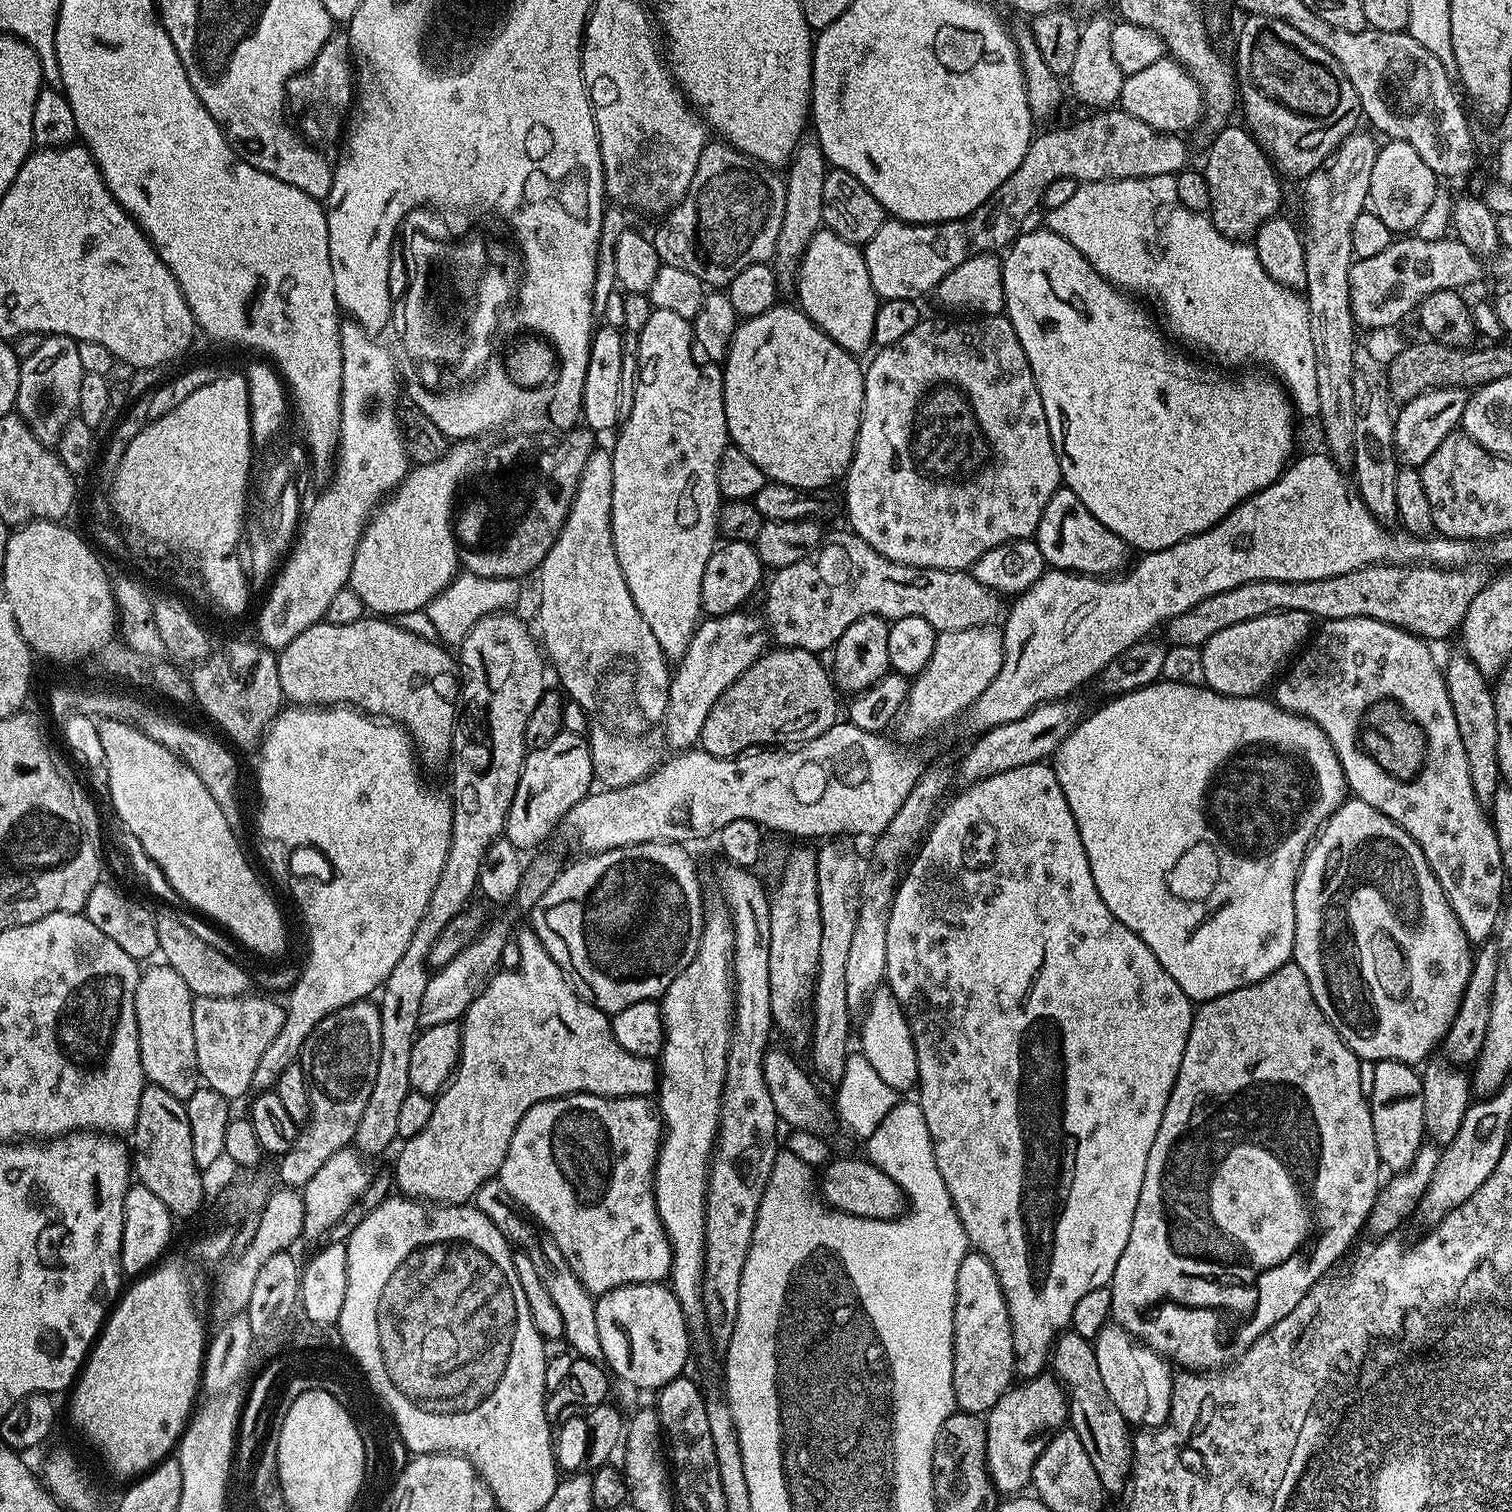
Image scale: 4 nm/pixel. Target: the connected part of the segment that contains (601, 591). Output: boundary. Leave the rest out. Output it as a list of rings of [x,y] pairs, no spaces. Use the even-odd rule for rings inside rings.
[[[597,446],[590,454],[586,462],[586,468],[582,470],[582,478],[578,482],[578,490],[574,494],[574,502],[570,506],[570,514],[566,518],[566,522],[562,526],[562,530],[558,534],[558,538],[554,542],[554,546],[550,546],[550,554],[546,554],[546,558],[540,563],[538,569],[538,577],[540,576],[540,632],[538,628],[538,636],[542,641],[543,651],[546,653],[547,659],[550,661],[550,668],[556,671],[556,676],[560,679],[559,687],[570,697],[570,700],[577,703],[588,716],[588,729],[586,739],[590,746],[590,758],[592,759],[592,775],[597,781],[600,780],[605,789],[609,788],[625,788],[638,782],[655,772],[660,767],[666,756],[666,741],[664,739],[664,718],[668,713],[668,682],[670,679],[670,664],[664,655],[664,651],[658,646],[658,638],[654,638],[654,633],[650,631],[650,626],[646,626],[646,618],[642,618],[642,614],[638,614],[638,606],[634,606],[634,598],[630,598],[630,590],[626,586],[626,578],[622,578],[622,566],[618,566],[618,554],[614,554],[614,538],[612,537],[612,491],[614,490],[614,466],[612,462],[612,453],[607,447]]]

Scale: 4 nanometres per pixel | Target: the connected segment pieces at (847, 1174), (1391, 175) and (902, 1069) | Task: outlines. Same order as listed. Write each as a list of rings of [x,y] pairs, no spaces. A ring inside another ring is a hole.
[[[834,1160],[823,1169],[824,1177],[818,1180],[819,1195],[828,1207],[871,1220],[895,1220],[905,1215],[904,1192],[889,1171],[883,1172],[878,1165],[868,1160]]]
[[[1389,139],[1374,158],[1374,170],[1370,170],[1370,190],[1368,204],[1370,211],[1377,215],[1393,234],[1408,234],[1422,222],[1422,214],[1430,202],[1434,202],[1438,177],[1434,170],[1426,166],[1418,151],[1405,141]]]
[[[887,990],[876,992],[862,1019],[862,1028],[858,1030],[859,1051],[866,1062],[874,1066],[882,1082],[886,1082],[886,1086],[890,1086],[897,1094],[904,1094],[907,1088],[915,1089],[918,1084],[918,1058],[914,1050],[914,1038],[898,998],[894,998],[894,994]]]

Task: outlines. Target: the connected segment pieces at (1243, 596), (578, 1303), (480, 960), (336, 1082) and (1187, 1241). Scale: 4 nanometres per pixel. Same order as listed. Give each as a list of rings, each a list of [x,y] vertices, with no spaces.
[[[1372,564],[1369,568],[1359,568],[1345,576],[1322,578],[1310,582],[1250,582],[1246,586],[1234,586],[1234,590],[1224,590],[1222,594],[1214,594],[1198,606],[1186,610],[1186,614],[1178,614],[1166,625],[1166,640],[1169,645],[1194,646],[1200,648],[1208,639],[1213,638],[1220,630],[1242,622],[1250,622],[1254,618],[1262,618],[1276,612],[1305,611],[1317,621],[1337,620],[1338,618],[1374,618],[1387,624],[1398,626],[1402,630],[1412,632],[1421,640],[1435,642],[1444,640],[1452,631],[1459,629],[1466,618],[1466,610],[1470,610],[1470,602],[1478,598],[1484,589],[1486,577],[1476,566],[1466,568],[1434,568],[1427,564]]]
[[[498,1178],[487,1180],[476,1191],[474,1207],[482,1210],[482,1214],[486,1214],[486,1218],[490,1218],[490,1222],[494,1222],[494,1226],[498,1226],[498,1230],[502,1230],[502,1234],[508,1237],[519,1251],[524,1252],[526,1258],[530,1258],[530,1262],[534,1262],[534,1270],[538,1270],[542,1286],[546,1286],[554,1306],[558,1306],[559,1312],[562,1313],[563,1343],[568,1343],[567,1347],[581,1360],[603,1361],[602,1341],[598,1339],[596,1300],[593,1293],[588,1292],[586,1286],[582,1286],[570,1262],[566,1262],[566,1254],[558,1250],[558,1242],[550,1238],[548,1231],[522,1205],[514,1202],[514,1197],[506,1191],[506,1186],[502,1186]]]
[[[504,908],[493,921],[476,937],[476,940],[459,951],[443,968],[435,969],[426,982],[426,991],[422,994],[422,1007],[418,1009],[418,1022],[421,1029],[430,1026],[442,1026],[442,1022],[457,1023],[465,1010],[476,1001],[484,985],[499,967],[502,949],[514,934],[511,909]]]
[[[371,999],[346,1005],[314,1026],[298,1059],[308,1083],[310,1114],[308,1123],[299,1129],[294,1146],[279,1157],[278,1180],[283,1187],[303,1190],[306,1182],[329,1160],[330,1154],[338,1154],[338,1150],[355,1141],[362,1110],[366,1110],[370,1090],[374,1090],[374,1078],[378,1078],[381,1054],[382,1018],[379,1007]]]
[[[1295,961],[1283,964],[1270,978],[1262,978],[1262,982],[1205,1000],[1193,1011],[1178,1078],[1166,1102],[1162,1126],[1154,1134],[1150,1158],[1146,1158],[1146,1174],[1142,1178],[1142,1194],[1138,1194],[1138,1210],[1134,1210],[1134,1222],[1130,1226],[1130,1239],[1126,1241],[1126,1250],[1122,1250],[1122,1258],[1118,1258],[1118,1266],[1114,1266],[1110,1287],[1111,1319],[1115,1323],[1181,1369],[1219,1370],[1242,1355],[1270,1326],[1286,1318],[1304,1295],[1335,1269],[1332,1267],[1343,1258],[1356,1235],[1365,1231],[1382,1183],[1380,1155],[1378,1146],[1374,1146],[1374,1122],[1360,1067],[1360,1057],[1350,1050],[1326,1014],[1322,1014],[1318,1002],[1314,1002],[1310,982],[1306,982],[1306,974],[1302,974]]]

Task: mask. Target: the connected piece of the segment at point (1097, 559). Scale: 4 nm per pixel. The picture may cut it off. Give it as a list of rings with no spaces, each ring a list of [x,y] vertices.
[[[1063,486],[1057,488],[1050,502],[1046,502],[1046,510],[1042,510],[1034,539],[1042,550],[1045,565],[1056,570],[1107,578],[1119,573],[1129,563],[1130,549],[1127,542],[1118,538],[1114,530],[1106,530],[1106,526],[1102,526],[1102,522],[1098,522],[1098,518],[1094,518],[1086,506],[1082,506],[1082,498],[1078,498],[1074,490]]]

